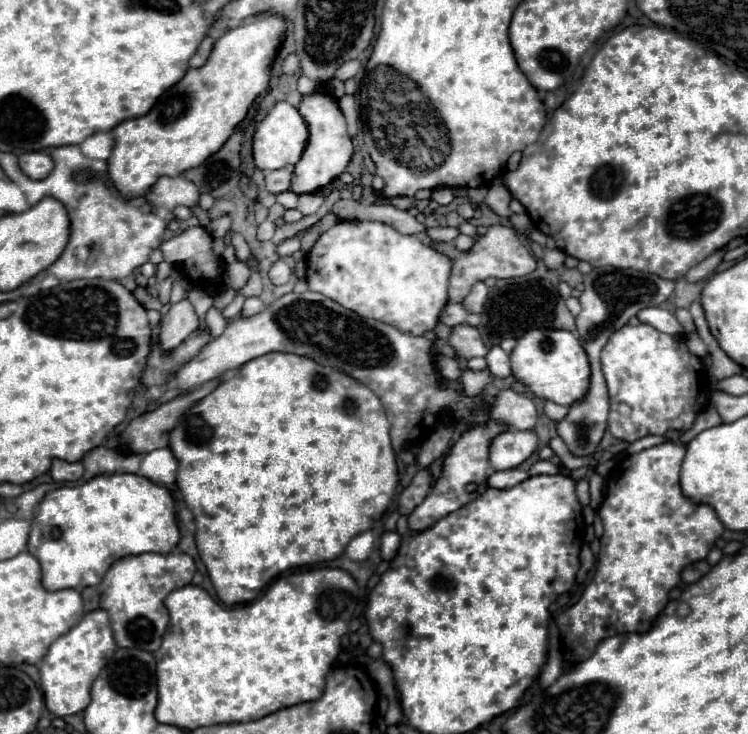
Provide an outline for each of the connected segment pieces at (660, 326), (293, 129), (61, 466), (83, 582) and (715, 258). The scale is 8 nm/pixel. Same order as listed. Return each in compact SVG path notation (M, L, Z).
M666 308L640 310L638 320L642 324L650 324L652 328L656 328L660 332L666 332L666 334L672 334L672 336L680 336L680 332L684 332L684 328L678 324L676 316L672 312L668 312Z
M278 102L266 118L256 126L254 132L254 144L252 144L252 154L254 154L254 164L260 170L278 170L288 164L296 164L304 152L308 140L308 128L304 118L300 116L298 108L288 104L288 102Z
M54 460L50 474L56 482L74 482L80 480L84 474L84 466L82 462L64 462L64 460Z
M104 474L88 480L82 486L62 486L48 492L38 504L28 538L28 552L38 558L42 566L42 582L46 590L86 588L96 586L108 572L112 562L144 552L170 552L180 540L174 516L174 500L164 486L150 482L138 474Z
M718 250L718 252L714 252L712 256L708 256L704 262L696 264L692 270L688 270L686 280L688 280L688 282L698 282L698 280L706 278L706 276L722 262L722 254L724 254L724 250Z

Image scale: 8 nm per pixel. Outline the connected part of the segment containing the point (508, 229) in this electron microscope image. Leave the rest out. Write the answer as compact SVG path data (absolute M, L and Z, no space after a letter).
M490 226L484 236L472 246L468 252L460 252L450 242L438 242L434 248L442 254L446 254L452 260L452 274L450 274L450 290L448 290L448 302L462 302L468 294L474 282L486 280L490 276L494 278L516 278L526 276L536 270L536 258L528 246L518 238L516 230L512 226Z

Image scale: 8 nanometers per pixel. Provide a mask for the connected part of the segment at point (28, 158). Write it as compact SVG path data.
M26 152L18 158L18 164L20 164L20 170L24 174L28 174L28 178L46 178L54 166L52 158L46 154L46 152Z

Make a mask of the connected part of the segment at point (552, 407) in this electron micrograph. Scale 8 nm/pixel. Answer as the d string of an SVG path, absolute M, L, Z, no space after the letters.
M546 402L544 412L546 412L546 416L550 420L556 420L558 422L558 420L562 420L568 414L568 408L566 406L560 406L560 404L554 404L554 402Z

